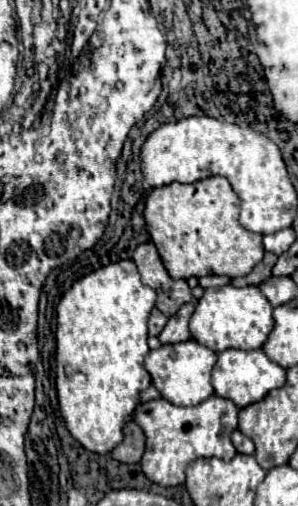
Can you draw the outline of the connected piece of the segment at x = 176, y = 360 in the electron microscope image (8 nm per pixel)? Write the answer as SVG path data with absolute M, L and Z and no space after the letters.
M186 340L180 344L166 344L150 350L144 358L144 368L152 376L152 384L162 398L176 406L196 406L214 394L210 384L210 372L216 364L216 352L198 344L196 340Z

